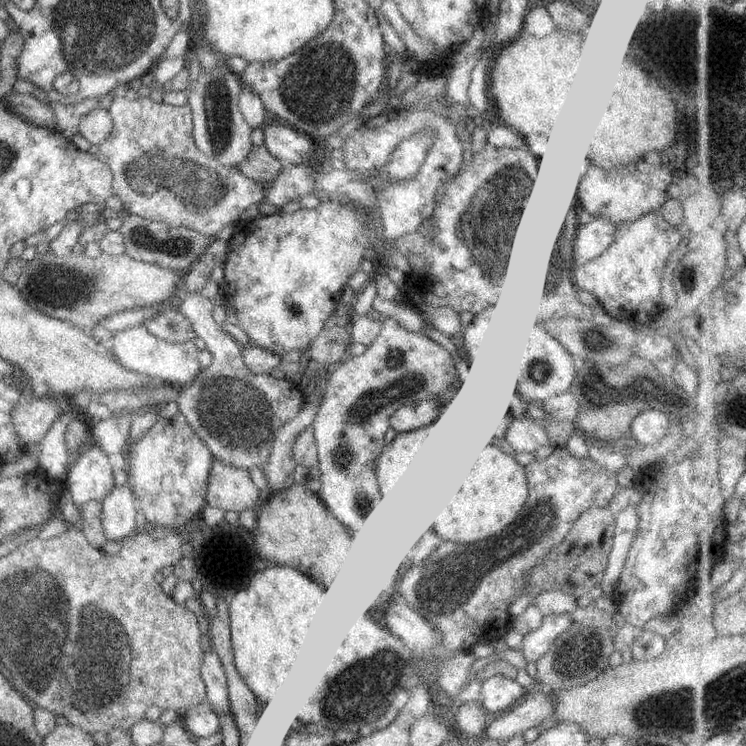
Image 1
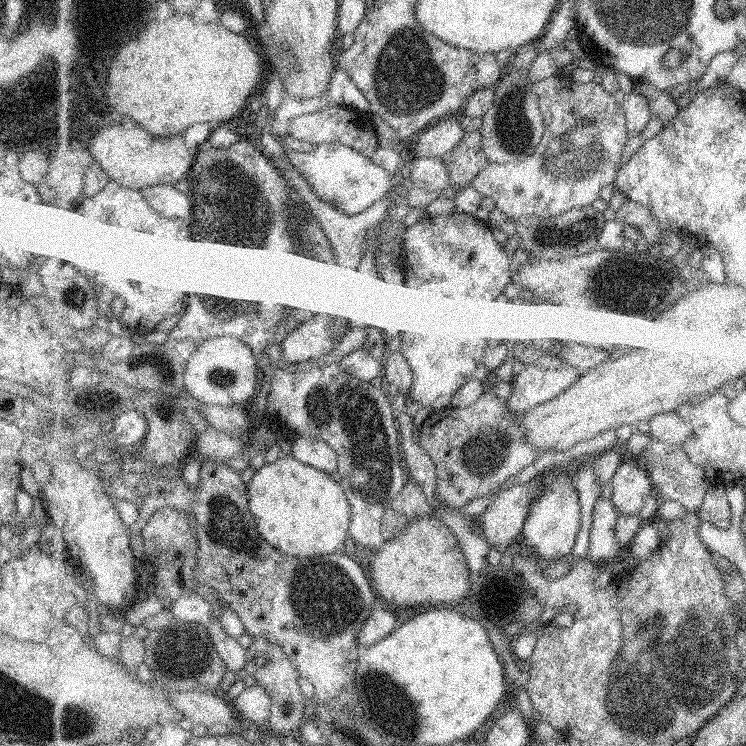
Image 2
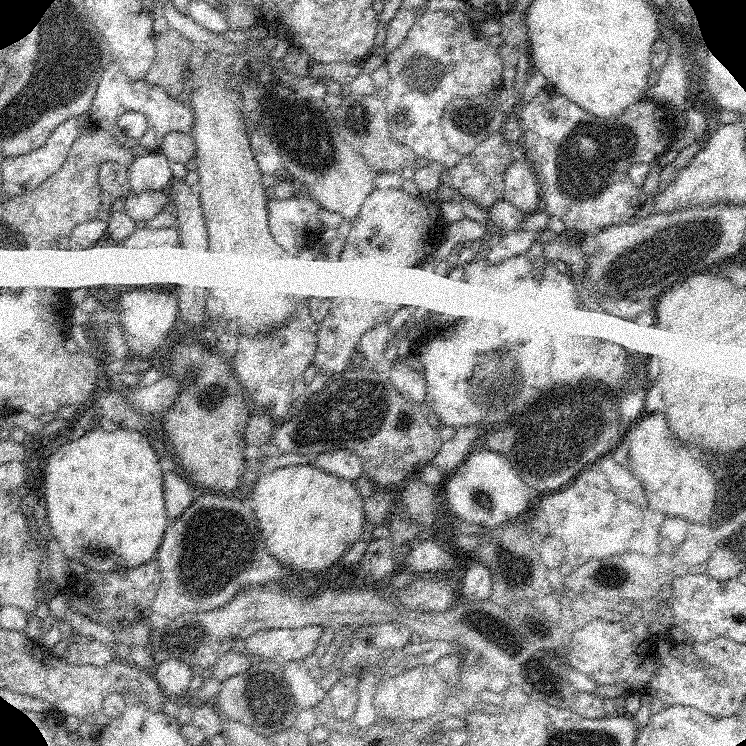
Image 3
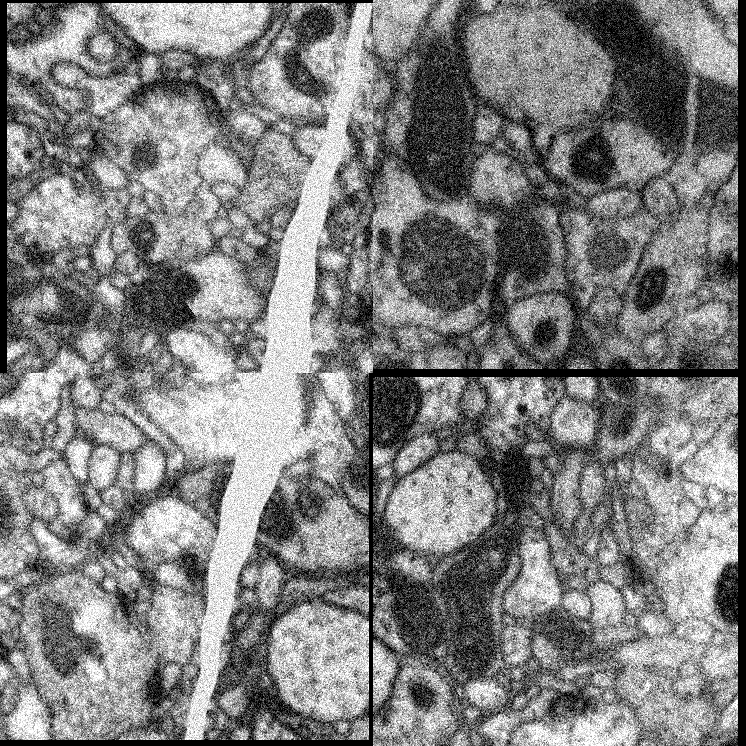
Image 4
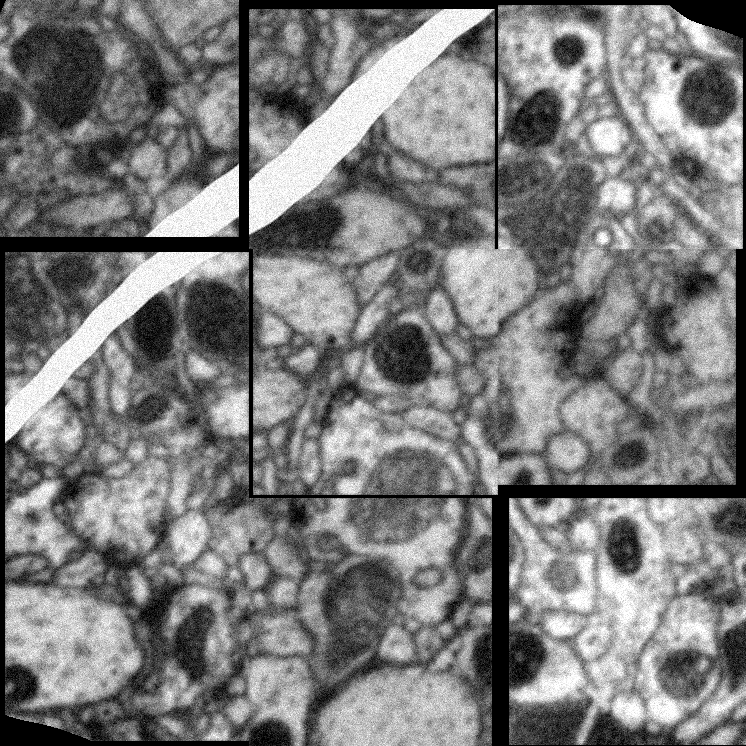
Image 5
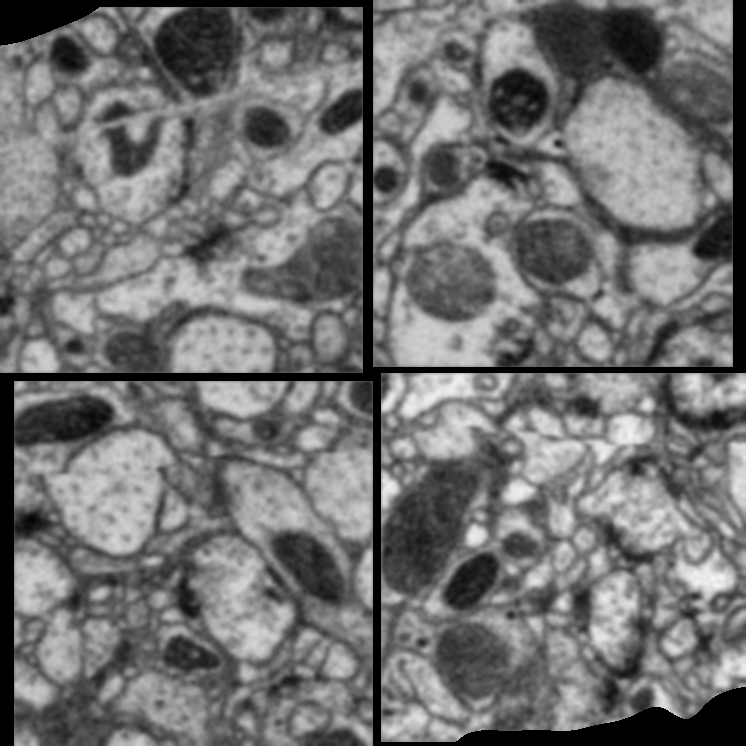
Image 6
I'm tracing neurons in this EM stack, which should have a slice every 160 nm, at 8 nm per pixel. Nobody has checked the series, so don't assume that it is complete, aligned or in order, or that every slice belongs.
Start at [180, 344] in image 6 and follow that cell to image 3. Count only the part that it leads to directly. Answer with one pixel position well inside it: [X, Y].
[309, 517]

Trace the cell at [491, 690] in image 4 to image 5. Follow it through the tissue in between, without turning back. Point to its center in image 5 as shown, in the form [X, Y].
[606, 136]

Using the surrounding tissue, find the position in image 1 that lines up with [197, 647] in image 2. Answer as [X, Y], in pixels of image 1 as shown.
[562, 641]

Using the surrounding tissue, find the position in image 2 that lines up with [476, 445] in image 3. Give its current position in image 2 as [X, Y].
[256, 348]

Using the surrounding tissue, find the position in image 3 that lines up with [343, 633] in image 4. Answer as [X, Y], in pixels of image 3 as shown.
[137, 499]

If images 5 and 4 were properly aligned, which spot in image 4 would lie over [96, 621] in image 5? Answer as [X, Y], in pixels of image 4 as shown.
[187, 25]

